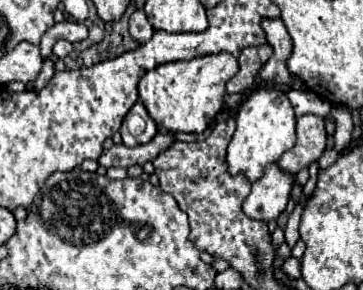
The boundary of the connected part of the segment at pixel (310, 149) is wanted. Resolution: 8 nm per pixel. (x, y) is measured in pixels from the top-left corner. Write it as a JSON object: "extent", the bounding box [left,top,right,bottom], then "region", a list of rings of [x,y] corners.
{"extent":[278,115,326,173],"region":[[[302,115],[296,121],[296,145],[288,149],[278,165],[288,173],[298,173],[316,161],[326,149],[326,127],[324,117],[318,115]]]}

